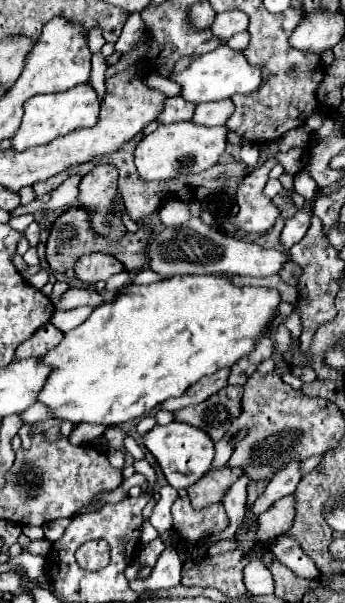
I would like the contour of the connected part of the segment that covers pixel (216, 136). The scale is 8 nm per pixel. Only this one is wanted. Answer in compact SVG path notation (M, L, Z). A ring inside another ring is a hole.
M178 121L178 123L160 125L152 135L146 135L134 151L134 161L144 181L166 181L166 179L176 179L178 175L194 175L216 165L222 153L226 151L226 143L228 143L226 125L206 127L194 121ZM186 157L192 159L190 165L184 165Z

